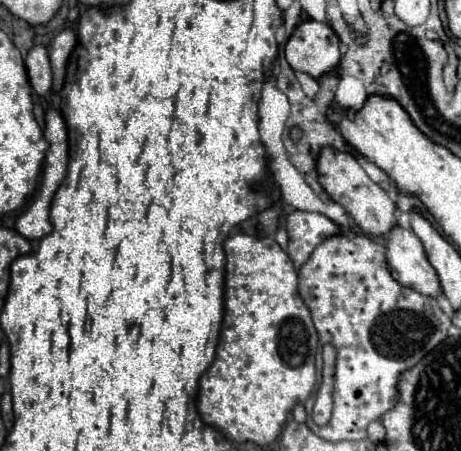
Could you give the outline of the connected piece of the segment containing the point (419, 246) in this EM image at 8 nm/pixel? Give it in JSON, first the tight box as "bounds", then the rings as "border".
{"bounds":[387,225,441,297],"border":[[[395,225],[387,233],[387,267],[391,275],[407,287],[423,295],[437,297],[441,293],[441,285],[435,269],[429,265],[425,257],[423,243],[413,235],[411,229],[403,229]]]}

